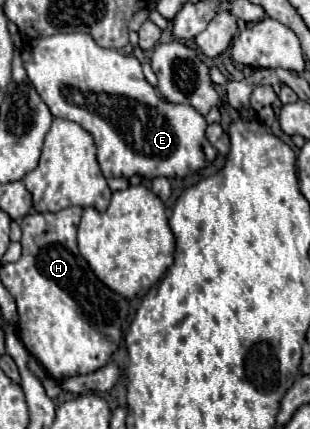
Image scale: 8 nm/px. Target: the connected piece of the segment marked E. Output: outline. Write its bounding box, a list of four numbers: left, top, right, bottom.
[23,32,207,178]

